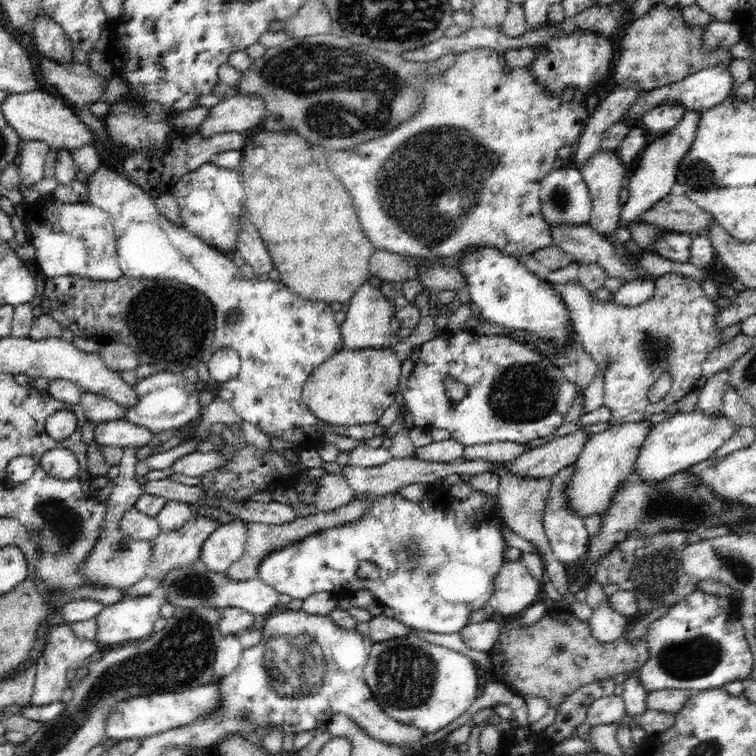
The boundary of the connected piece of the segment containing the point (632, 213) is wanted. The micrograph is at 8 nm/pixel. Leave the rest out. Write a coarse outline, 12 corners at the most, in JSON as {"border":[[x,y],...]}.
{"border":[[685,112],[642,152],[620,226],[637,222],[677,183],[703,112]]}

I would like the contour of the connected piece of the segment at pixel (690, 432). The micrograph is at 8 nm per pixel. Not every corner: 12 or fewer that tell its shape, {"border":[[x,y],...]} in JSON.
{"border":[[675,412],[648,431],[630,477],[648,484],[708,459],[739,429]]}

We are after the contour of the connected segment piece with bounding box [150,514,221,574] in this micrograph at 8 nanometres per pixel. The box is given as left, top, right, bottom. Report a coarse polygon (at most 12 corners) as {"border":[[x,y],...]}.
{"border":[[197,516],[152,541],[150,565],[162,574],[200,559],[220,526]]}

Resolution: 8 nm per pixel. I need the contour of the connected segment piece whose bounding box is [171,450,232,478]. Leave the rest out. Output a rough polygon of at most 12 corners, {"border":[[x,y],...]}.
{"border":[[197,450],[176,460],[175,473],[194,478],[222,468],[232,457]]}

